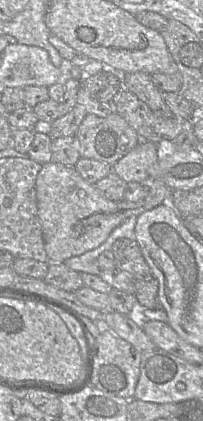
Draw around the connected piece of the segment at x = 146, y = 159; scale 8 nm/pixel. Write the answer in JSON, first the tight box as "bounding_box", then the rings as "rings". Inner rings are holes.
{"bounding_box":[112,141,158,185],"rings":[[[141,141],[130,153],[117,161],[112,170],[126,183],[137,182],[148,185],[149,169],[158,160],[157,144]]]}

